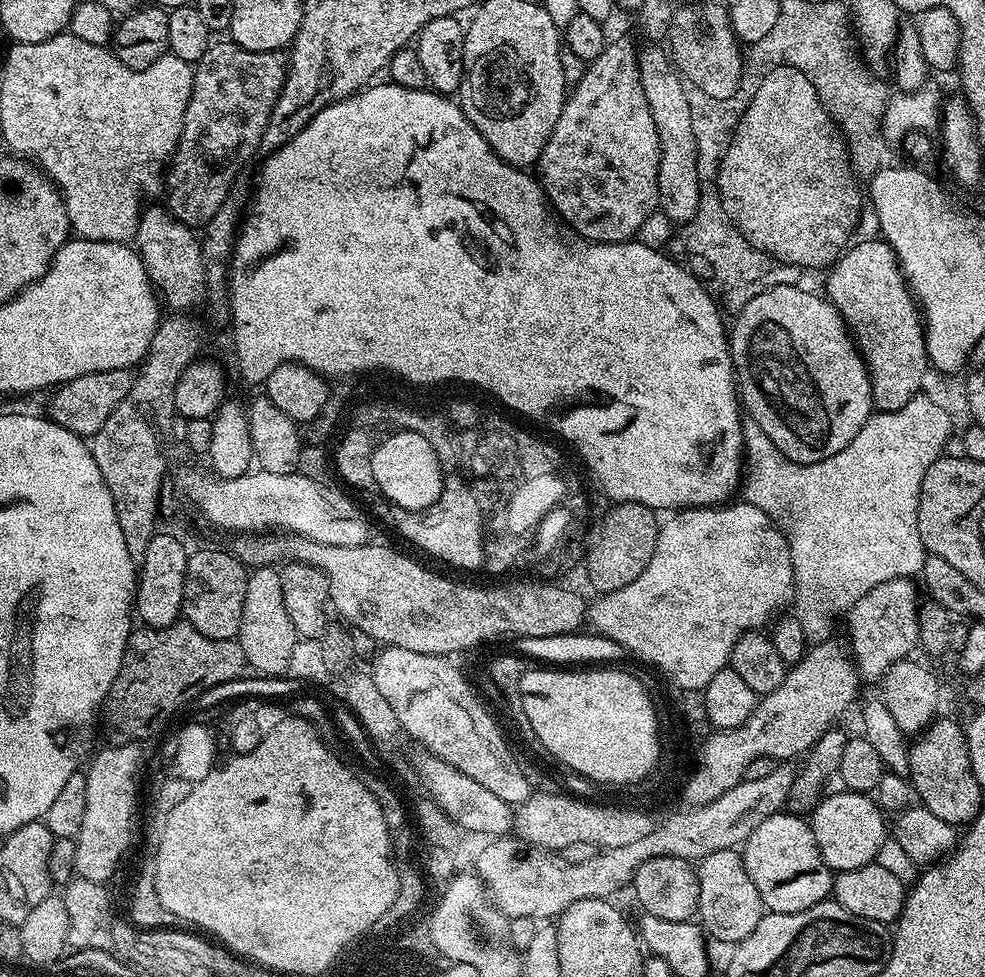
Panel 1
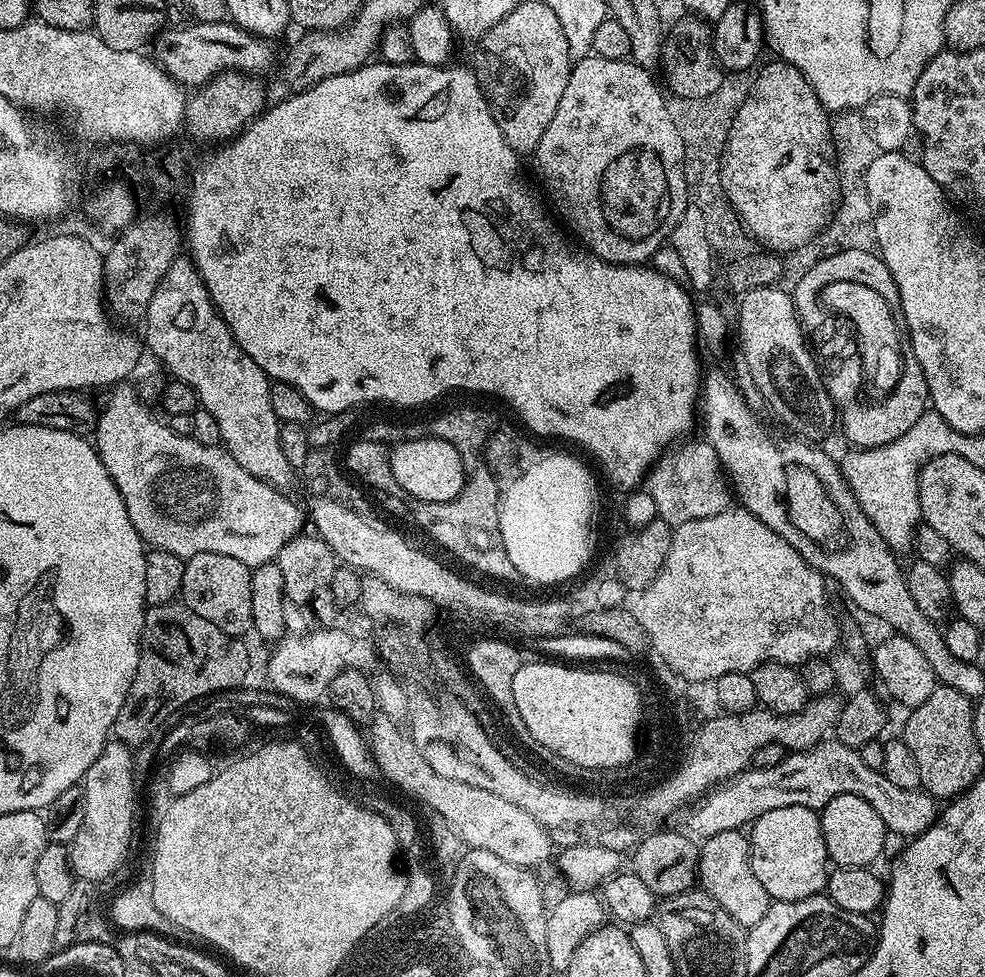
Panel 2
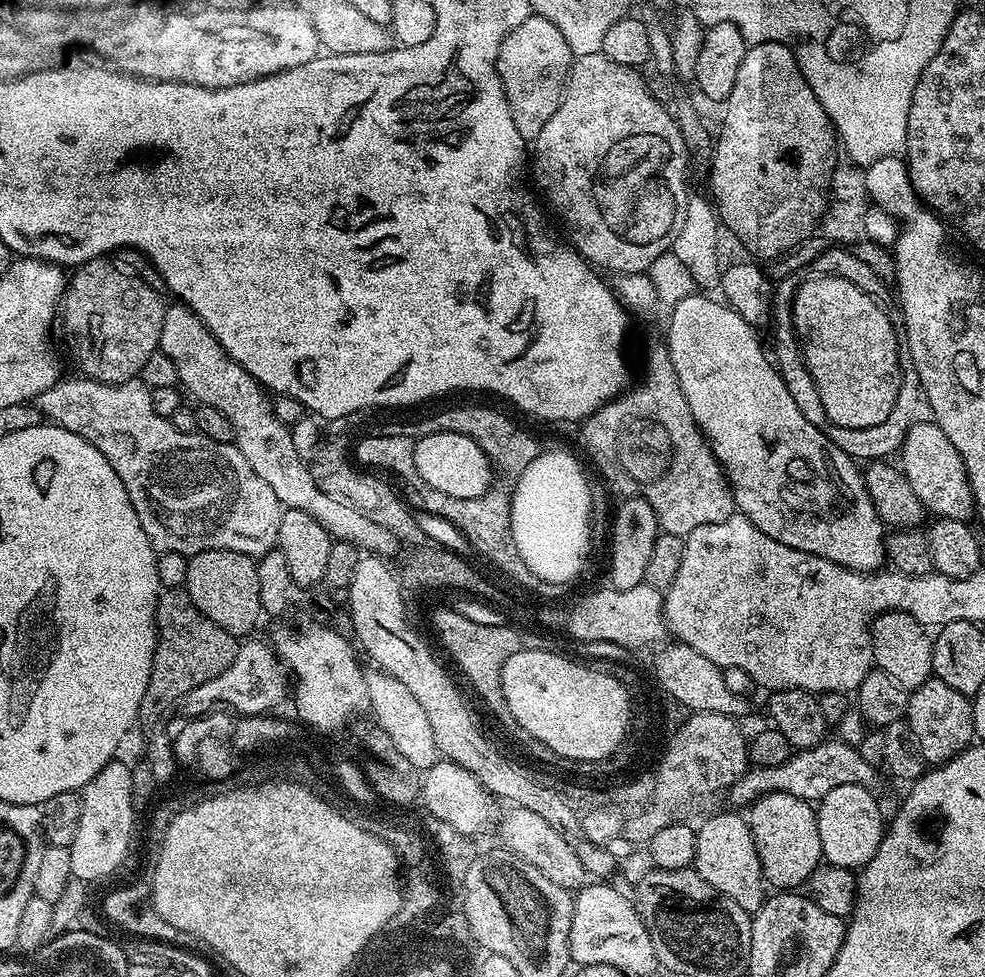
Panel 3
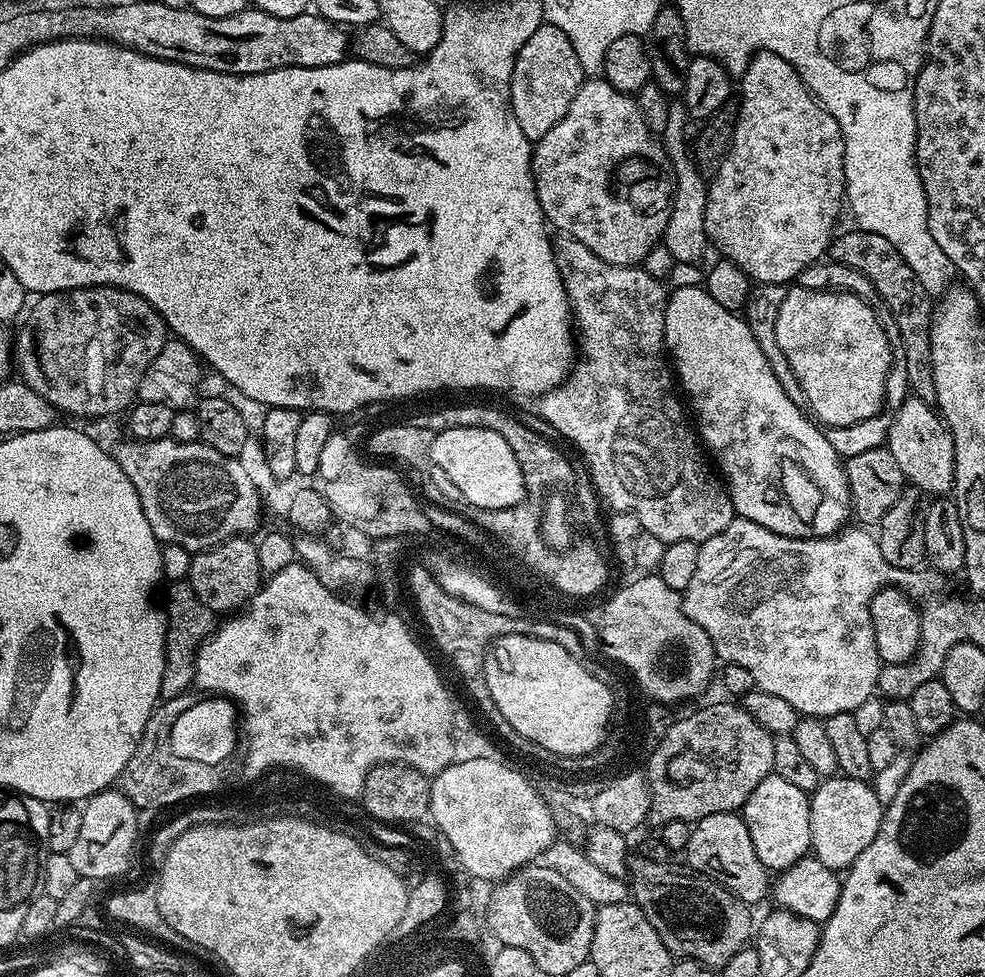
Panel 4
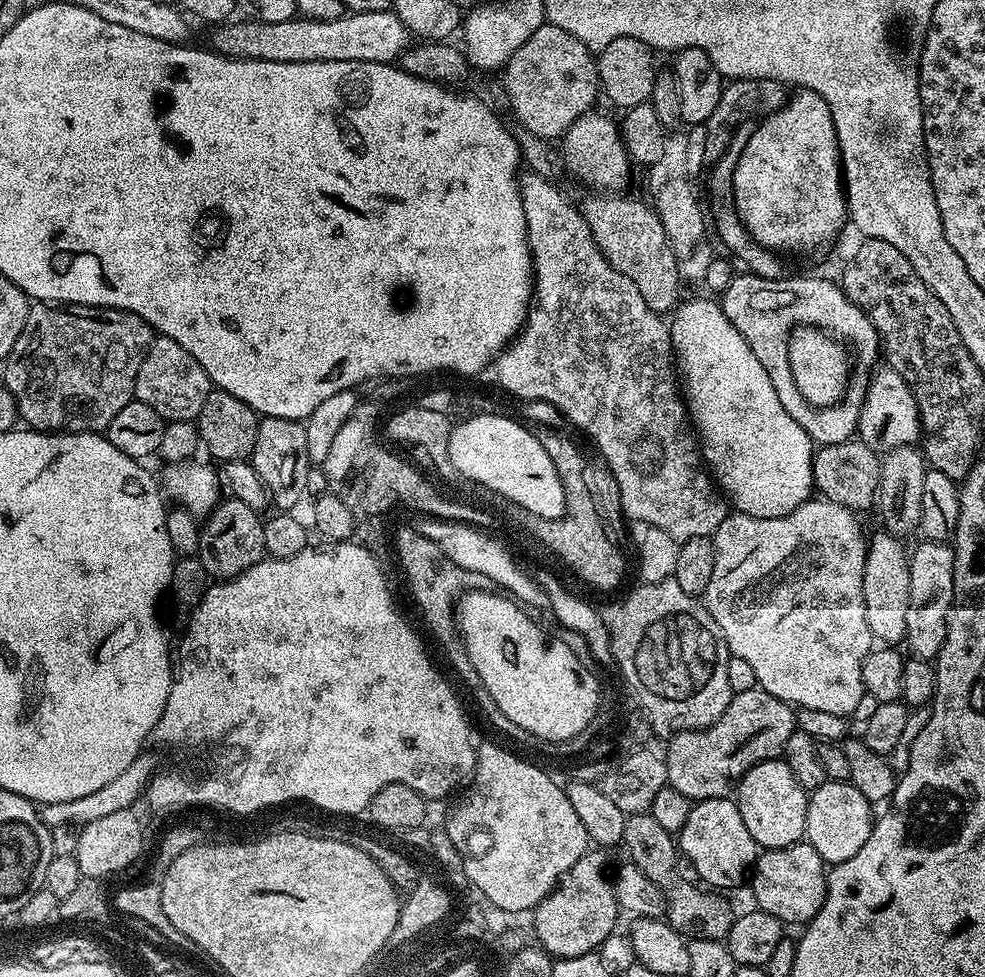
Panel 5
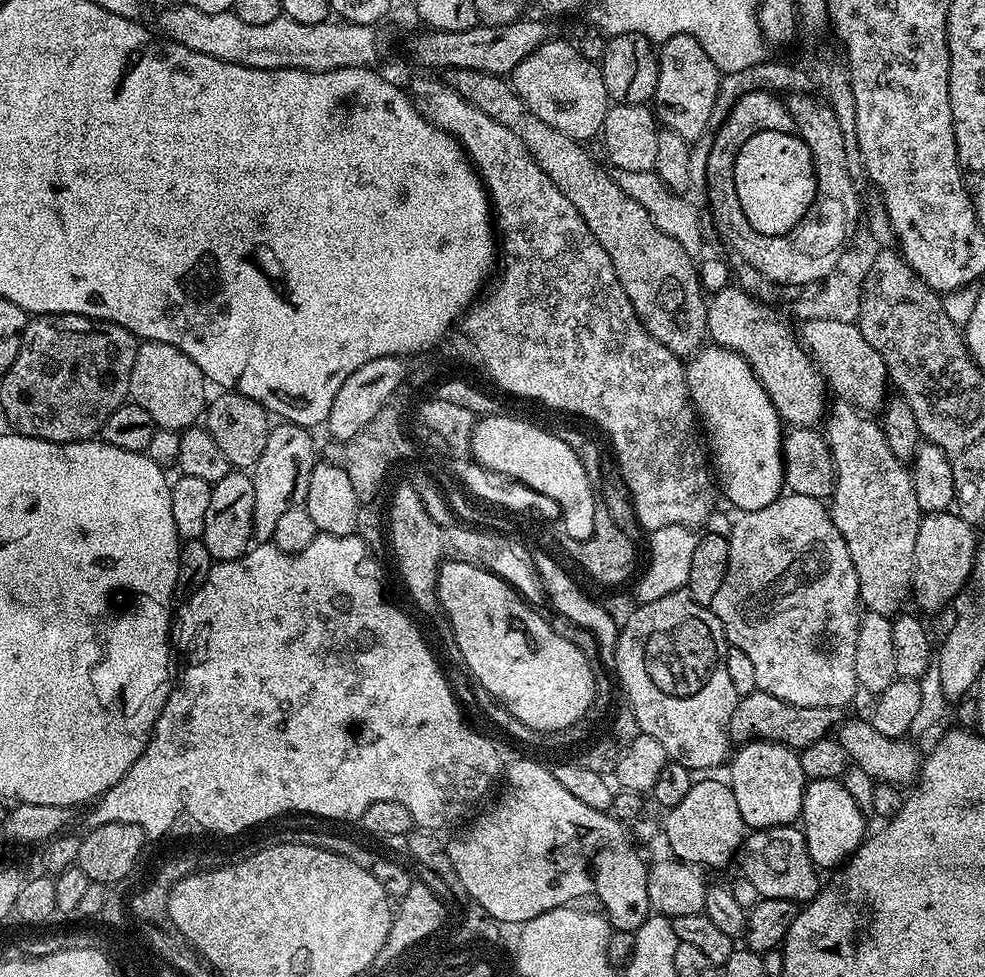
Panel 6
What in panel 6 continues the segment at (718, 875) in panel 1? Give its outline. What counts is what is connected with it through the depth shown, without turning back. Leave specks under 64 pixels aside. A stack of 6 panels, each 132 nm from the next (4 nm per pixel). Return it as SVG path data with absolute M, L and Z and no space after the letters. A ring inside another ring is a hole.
M697 779L690 794L678 802L678 806L667 809L668 816L662 820L662 832L668 839L668 848L675 859L683 864L699 866L701 869L724 868L737 859L746 839L746 826L738 810L738 801L732 793L731 783L720 780Z

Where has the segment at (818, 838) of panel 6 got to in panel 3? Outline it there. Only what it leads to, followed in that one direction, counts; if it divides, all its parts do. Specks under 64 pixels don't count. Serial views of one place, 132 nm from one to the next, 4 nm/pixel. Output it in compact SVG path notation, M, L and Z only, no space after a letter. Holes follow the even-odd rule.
M857 784L834 786L830 794L818 801L816 821L818 838L822 842L823 859L833 868L863 869L880 848L886 831L886 816L880 813L880 804L872 797L872 788Z

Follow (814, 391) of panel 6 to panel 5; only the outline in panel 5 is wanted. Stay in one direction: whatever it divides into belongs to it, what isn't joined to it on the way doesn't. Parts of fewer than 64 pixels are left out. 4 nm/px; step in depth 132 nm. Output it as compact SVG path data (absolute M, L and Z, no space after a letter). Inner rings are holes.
M749 270L742 272L741 276L740 273L733 275L732 280L726 286L726 290L719 297L718 303L726 314L726 318L730 318L734 330L738 330L738 334L742 334L742 338L746 338L746 346L750 346L750 350L754 350L755 356L758 357L758 362L762 362L763 368L766 369L766 375L770 377L774 391L778 394L778 402L782 402L786 414L790 414L790 418L794 418L794 422L798 422L798 426L802 426L802 430L806 430L806 434L812 439L813 445L837 444L853 439L860 427L860 415L862 414L864 399L868 393L868 381L874 369L882 360L880 335L874 326L874 322L870 322L870 318L865 312L850 300L835 279L827 280L824 276L792 276L789 280L786 280L787 278L771 280L770 278L760 277ZM801 325L812 325L813 328L828 333L829 336L838 341L847 342L854 353L854 371L851 373L847 392L844 393L842 399L844 412L816 408L802 396L798 386L795 385L793 371L790 368L790 358L788 357L788 339L792 332Z

